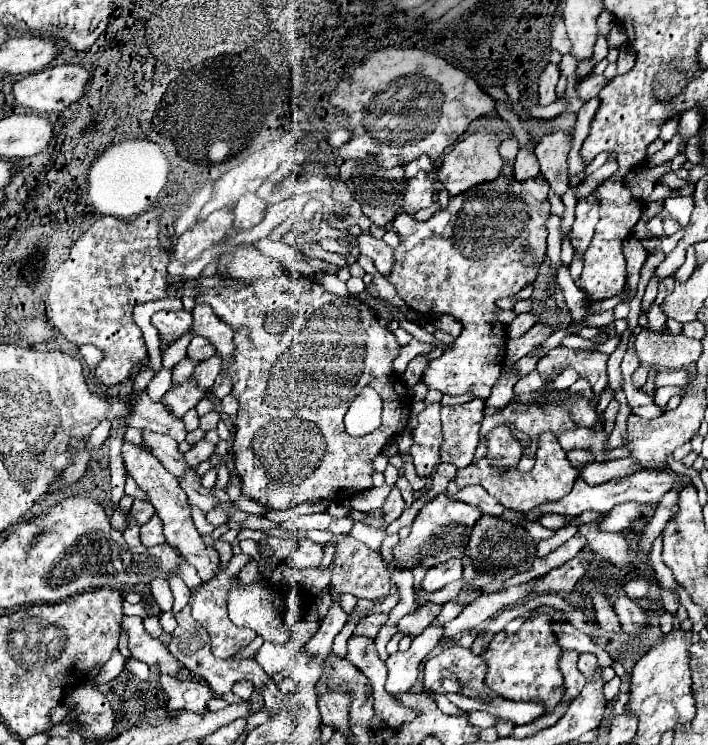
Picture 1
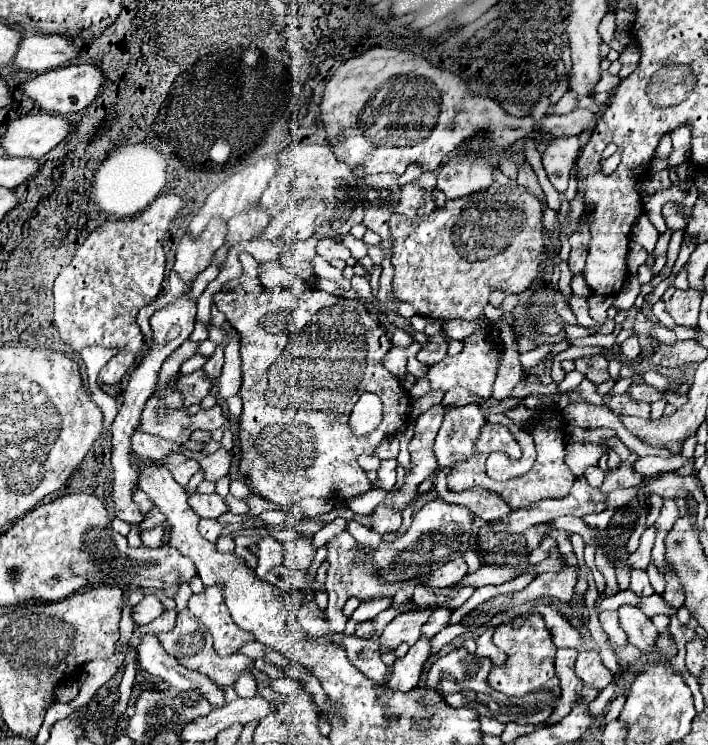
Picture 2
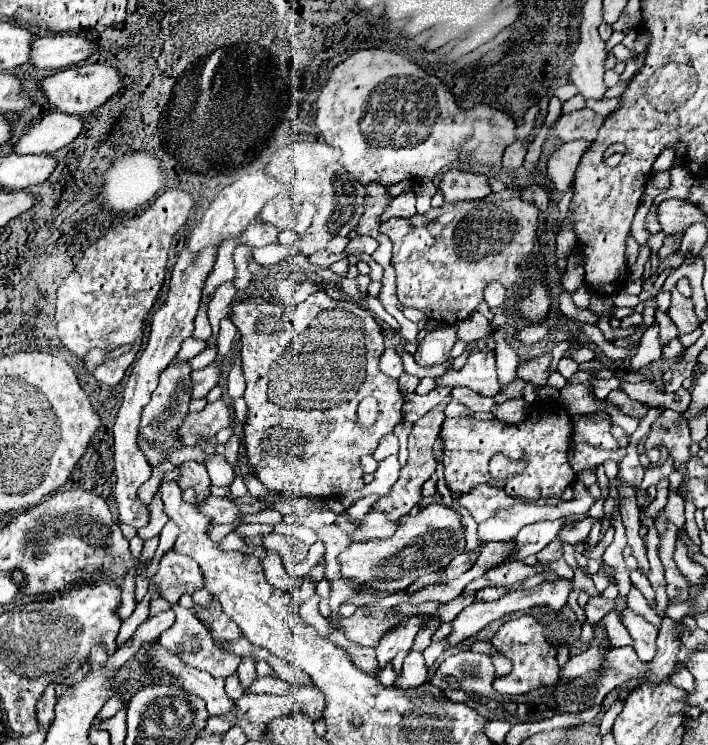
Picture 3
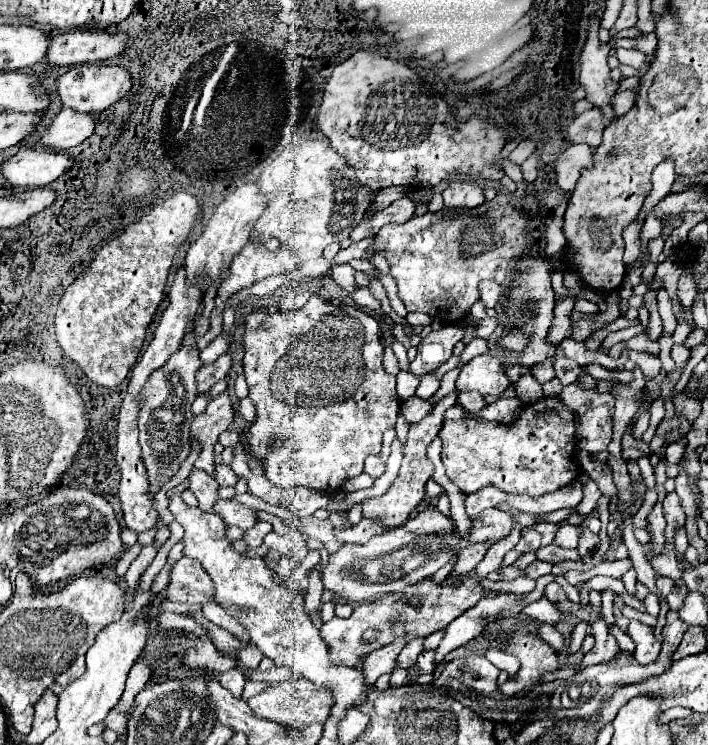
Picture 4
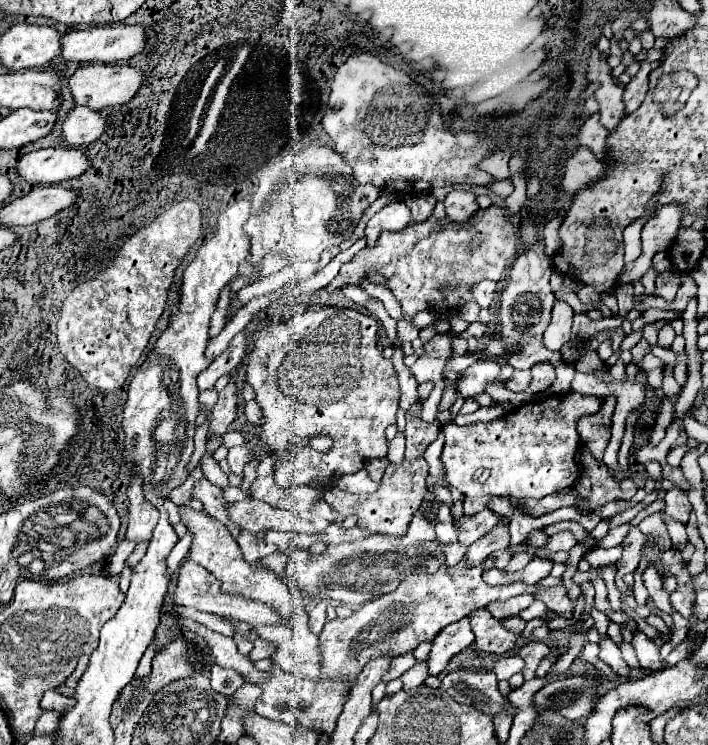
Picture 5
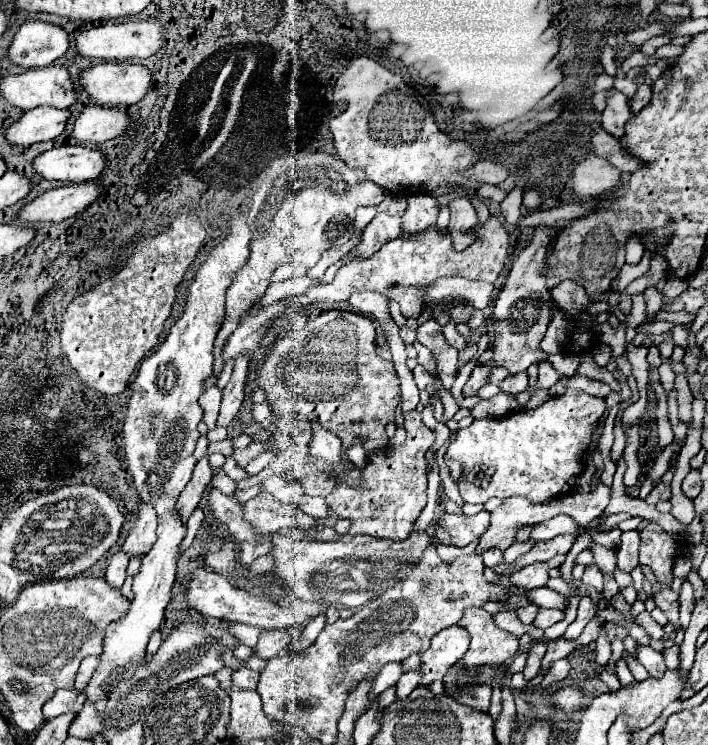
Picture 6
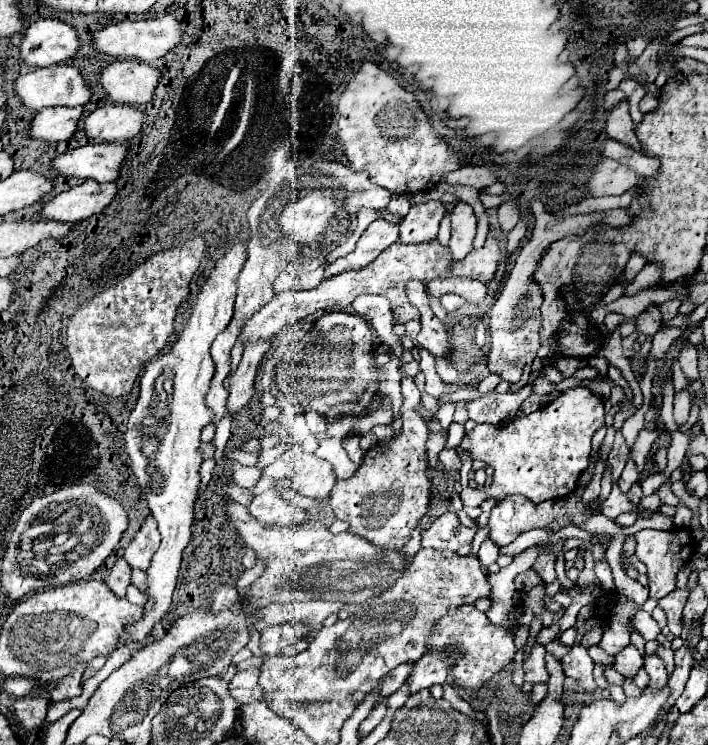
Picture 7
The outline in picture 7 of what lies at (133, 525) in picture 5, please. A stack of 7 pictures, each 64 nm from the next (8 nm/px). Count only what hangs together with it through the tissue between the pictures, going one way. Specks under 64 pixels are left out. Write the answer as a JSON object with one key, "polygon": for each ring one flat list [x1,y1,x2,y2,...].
{"polygon":[[152,516,146,518,144,526,136,534,136,538,130,542,130,546,124,550,124,560,142,572,148,570,148,564,160,546,160,532,156,528,156,520]]}

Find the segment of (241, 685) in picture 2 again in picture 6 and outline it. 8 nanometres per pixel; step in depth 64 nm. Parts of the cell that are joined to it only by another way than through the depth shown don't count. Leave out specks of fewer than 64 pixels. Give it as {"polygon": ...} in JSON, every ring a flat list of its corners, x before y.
{"polygon":[[282,628,282,630,262,630,258,646,256,646,256,654,260,658,274,658,278,654,282,654,288,644,292,642,292,628]]}

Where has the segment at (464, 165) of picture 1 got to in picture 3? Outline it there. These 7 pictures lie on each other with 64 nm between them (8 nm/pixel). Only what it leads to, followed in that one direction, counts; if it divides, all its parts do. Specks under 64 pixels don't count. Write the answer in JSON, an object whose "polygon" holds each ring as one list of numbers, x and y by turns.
{"polygon":[[458,170,444,174,440,182,440,190,446,202,462,202,462,200,472,202,472,200,482,200,490,194,486,176,458,172]]}

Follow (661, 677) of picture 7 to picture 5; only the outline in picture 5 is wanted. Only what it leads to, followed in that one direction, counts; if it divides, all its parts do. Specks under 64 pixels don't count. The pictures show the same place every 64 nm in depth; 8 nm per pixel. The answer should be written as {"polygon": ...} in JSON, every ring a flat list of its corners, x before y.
{"polygon":[[636,632,632,646,636,650,636,658,640,660,642,668,648,668,650,672,658,672,664,668,664,664,660,660,660,648,648,636,644,636,642,632]]}

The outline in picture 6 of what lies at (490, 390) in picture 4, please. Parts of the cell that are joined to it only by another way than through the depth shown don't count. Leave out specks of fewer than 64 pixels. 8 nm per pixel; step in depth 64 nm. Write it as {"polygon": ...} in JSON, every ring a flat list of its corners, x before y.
{"polygon":[[476,366,463,387,463,396,474,396,474,394,476,394,476,392,478,392,478,390,488,382,490,372,491,367,489,366]]}

